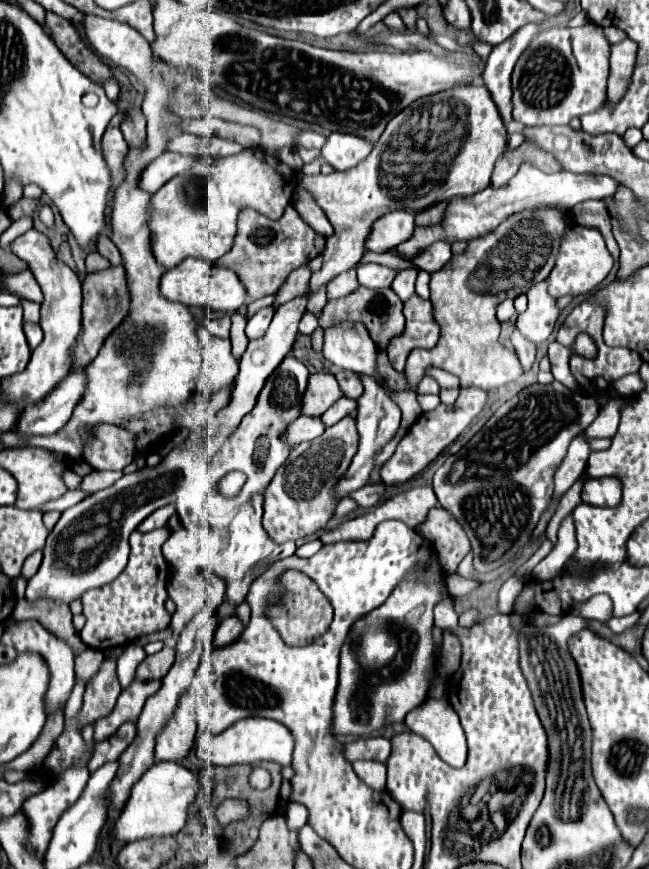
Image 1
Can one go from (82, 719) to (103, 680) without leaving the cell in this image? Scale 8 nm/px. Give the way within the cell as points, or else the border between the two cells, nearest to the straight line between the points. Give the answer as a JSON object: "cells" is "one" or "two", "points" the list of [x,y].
{"cells":"one","points":[[93,700]]}

